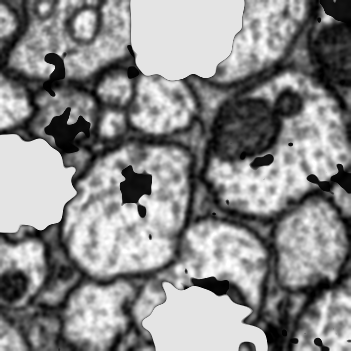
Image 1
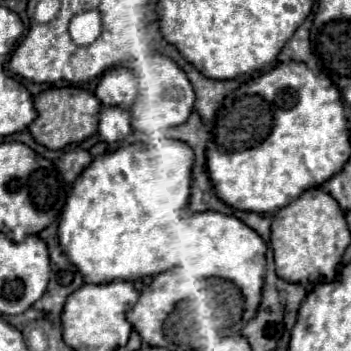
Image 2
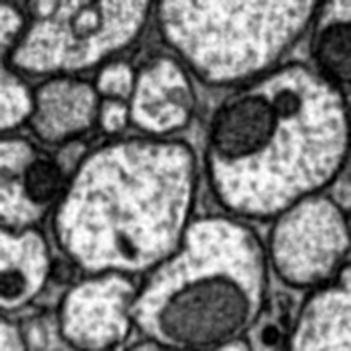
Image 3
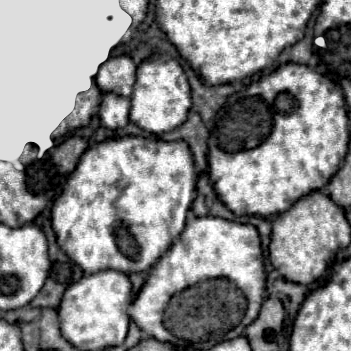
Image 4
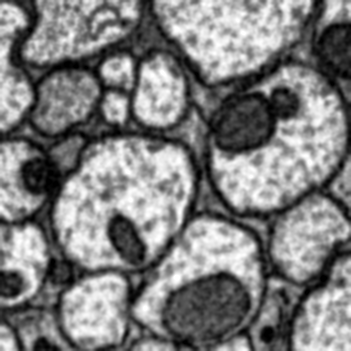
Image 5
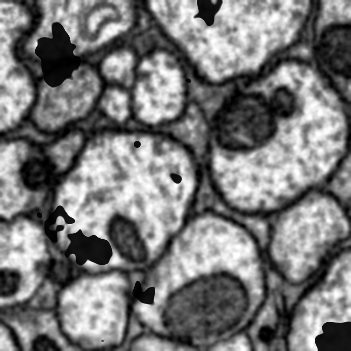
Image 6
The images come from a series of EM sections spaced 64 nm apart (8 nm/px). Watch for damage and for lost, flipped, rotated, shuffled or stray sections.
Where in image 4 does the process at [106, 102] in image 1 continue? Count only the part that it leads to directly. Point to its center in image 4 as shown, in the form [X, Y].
[118, 74]

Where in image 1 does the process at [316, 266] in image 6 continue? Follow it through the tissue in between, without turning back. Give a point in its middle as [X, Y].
[312, 242]

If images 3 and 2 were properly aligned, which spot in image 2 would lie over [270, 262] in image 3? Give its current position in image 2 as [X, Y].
[269, 257]

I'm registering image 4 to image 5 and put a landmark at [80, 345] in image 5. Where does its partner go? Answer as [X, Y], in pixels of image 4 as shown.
[80, 345]

